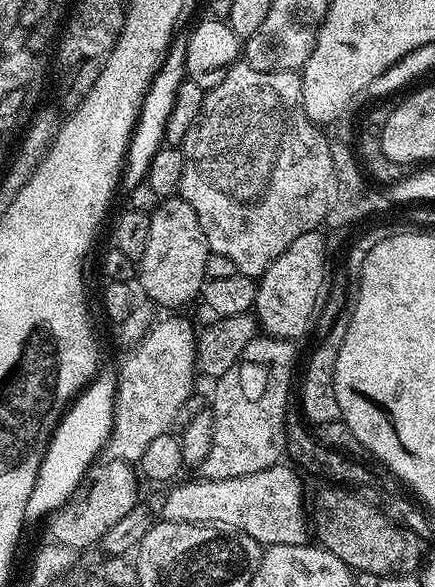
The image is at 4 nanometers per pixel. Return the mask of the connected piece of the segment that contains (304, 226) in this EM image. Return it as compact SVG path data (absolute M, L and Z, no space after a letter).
M238 63L232 65L227 71L227 79L223 79L223 83L219 83L219 87L206 92L203 111L199 111L199 119L195 119L191 131L187 131L185 136L183 146L185 166L183 167L179 196L187 203L191 203L191 207L195 207L195 215L199 215L199 227L203 227L203 235L207 235L210 250L219 255L227 255L235 263L239 273L246 273L254 279L260 278L261 274L267 271L267 267L271 267L271 263L275 263L275 259L279 259L279 255L283 255L283 251L287 251L287 247L291 247L291 243L295 243L295 239L299 239L299 235L314 232L318 228L317 224L320 226L324 222L327 215L329 189L335 184L335 167L331 163L330 138L325 138L321 133L324 132L309 118L303 107L300 72L291 69L287 71L257 71L246 63Z

